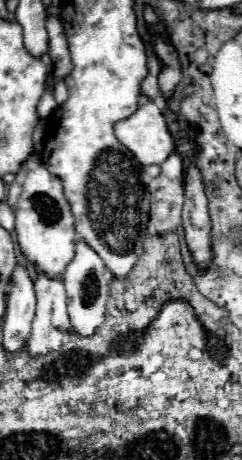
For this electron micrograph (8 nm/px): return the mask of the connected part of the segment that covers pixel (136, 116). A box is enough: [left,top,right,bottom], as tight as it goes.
[116,100,174,166]

